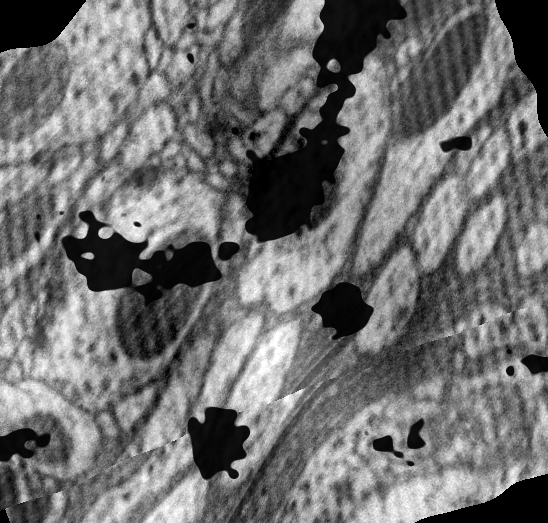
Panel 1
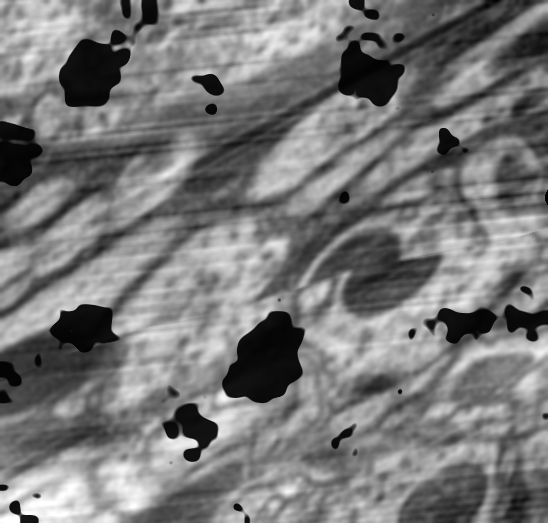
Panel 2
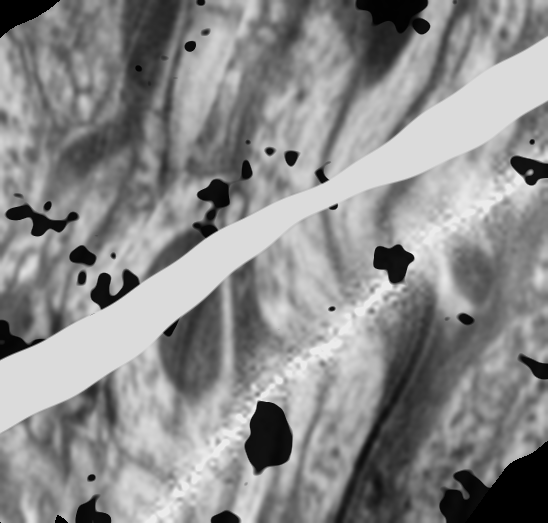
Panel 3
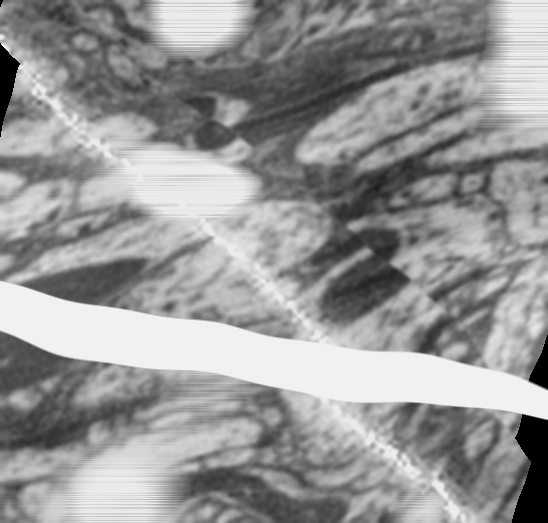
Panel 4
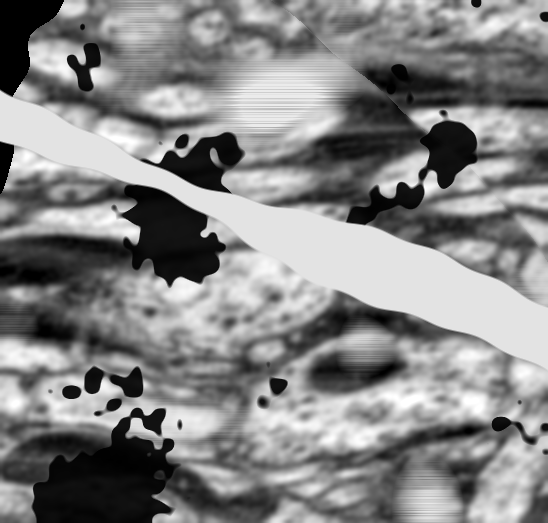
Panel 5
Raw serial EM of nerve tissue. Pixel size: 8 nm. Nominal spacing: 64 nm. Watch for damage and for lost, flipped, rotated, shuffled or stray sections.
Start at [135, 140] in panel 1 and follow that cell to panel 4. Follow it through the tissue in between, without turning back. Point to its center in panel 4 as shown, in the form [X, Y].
[334, 477]

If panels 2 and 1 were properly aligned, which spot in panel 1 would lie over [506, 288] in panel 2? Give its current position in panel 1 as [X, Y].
[38, 327]

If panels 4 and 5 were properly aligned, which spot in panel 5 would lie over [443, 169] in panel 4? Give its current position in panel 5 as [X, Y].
[489, 240]

